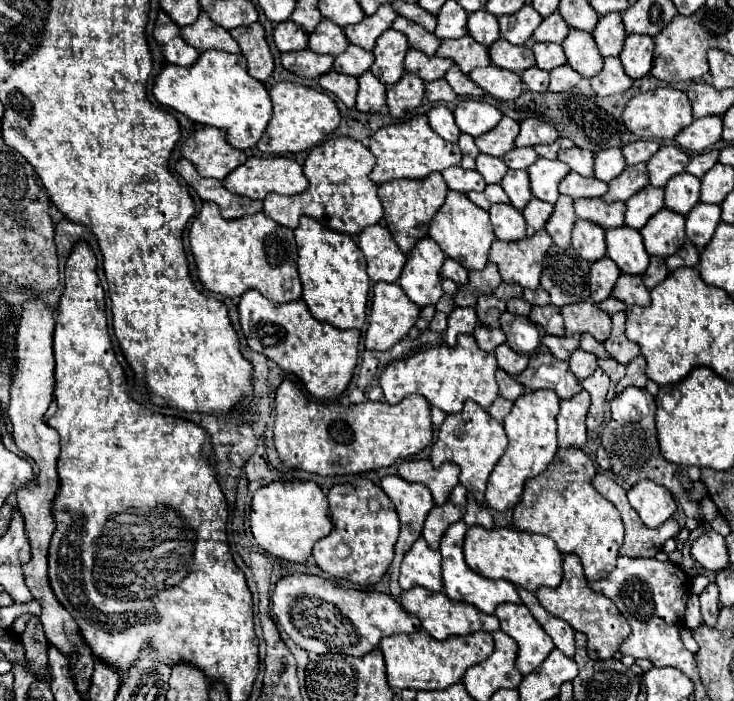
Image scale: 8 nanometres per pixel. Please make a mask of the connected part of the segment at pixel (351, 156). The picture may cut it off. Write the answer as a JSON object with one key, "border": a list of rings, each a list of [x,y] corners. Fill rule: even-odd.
{"border":[[[328,138],[310,150],[304,162],[304,176],[308,178],[308,188],[296,196],[268,194],[264,198],[264,214],[274,222],[296,228],[300,216],[310,216],[334,232],[360,234],[362,228],[380,222],[382,202],[378,198],[378,186],[368,178],[376,164],[374,154],[362,146],[362,142],[352,138]]]}

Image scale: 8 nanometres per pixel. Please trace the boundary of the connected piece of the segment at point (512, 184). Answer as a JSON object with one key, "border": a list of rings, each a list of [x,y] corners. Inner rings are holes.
{"border":[[[508,170],[506,176],[502,178],[500,186],[504,188],[504,192],[510,198],[510,204],[516,210],[524,210],[526,204],[532,200],[532,192],[530,192],[530,180],[528,180],[528,172],[526,170]]]}

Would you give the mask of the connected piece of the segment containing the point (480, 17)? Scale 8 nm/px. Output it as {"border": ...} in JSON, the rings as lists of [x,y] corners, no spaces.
{"border":[[[478,10],[478,12],[472,12],[468,16],[468,34],[484,44],[484,46],[490,46],[494,44],[498,38],[500,38],[500,30],[498,30],[498,18],[494,14],[490,14],[488,10]]]}

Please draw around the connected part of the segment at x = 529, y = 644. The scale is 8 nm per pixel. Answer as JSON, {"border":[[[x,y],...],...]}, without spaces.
{"border":[[[500,604],[494,610],[494,616],[500,620],[500,630],[516,640],[516,668],[524,676],[534,672],[554,650],[550,636],[538,626],[538,622],[524,604]]]}

